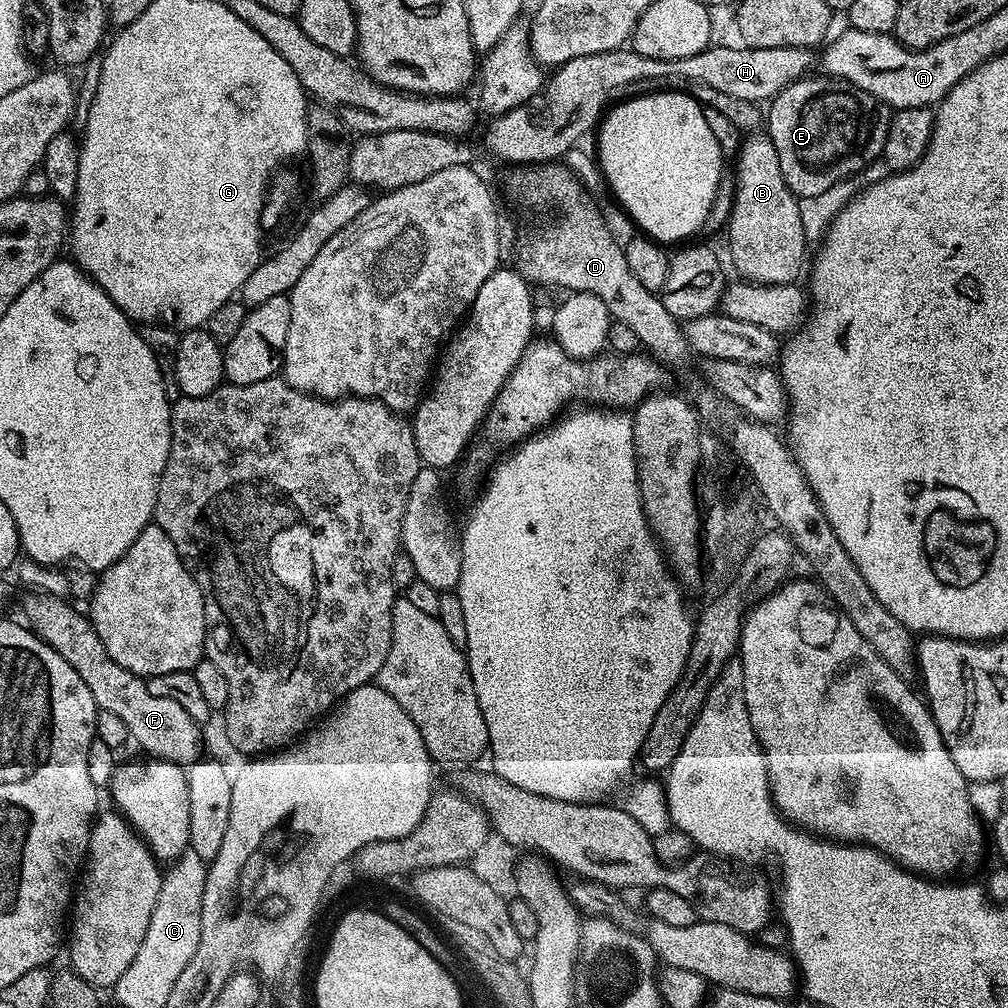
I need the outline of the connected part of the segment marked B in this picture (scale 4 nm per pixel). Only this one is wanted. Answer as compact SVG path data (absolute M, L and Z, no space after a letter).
M752 134L740 148L740 157L736 160L736 193L732 196L732 213L728 216L728 252L732 255L732 264L741 272L745 281L754 284L795 284L801 278L800 271L804 268L804 216L800 213L801 201L786 186L786 178L782 178L782 162L778 162L778 150L774 142L766 134Z

